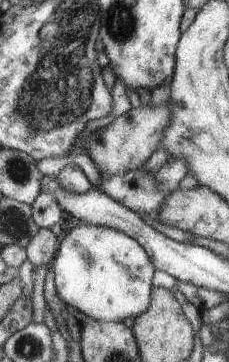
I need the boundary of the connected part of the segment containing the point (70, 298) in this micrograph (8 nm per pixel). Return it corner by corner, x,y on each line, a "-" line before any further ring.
92,224
78,225
68,231
66,237
64,235
49,266
54,271
54,289
58,297
68,308
84,313
87,318
99,322
124,322
127,317
136,318
150,307
152,276
156,269
138,240
124,232

